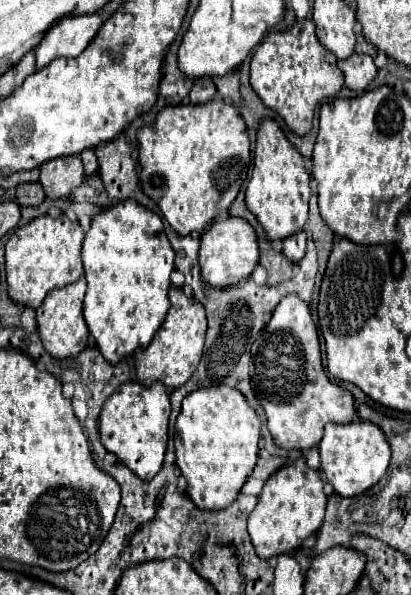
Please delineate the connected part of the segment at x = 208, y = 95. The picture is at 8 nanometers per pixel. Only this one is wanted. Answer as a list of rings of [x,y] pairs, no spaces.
[[[202,76],[194,82],[192,90],[190,90],[190,102],[192,104],[202,104],[202,102],[208,102],[216,96],[216,86],[212,82],[210,76]]]

